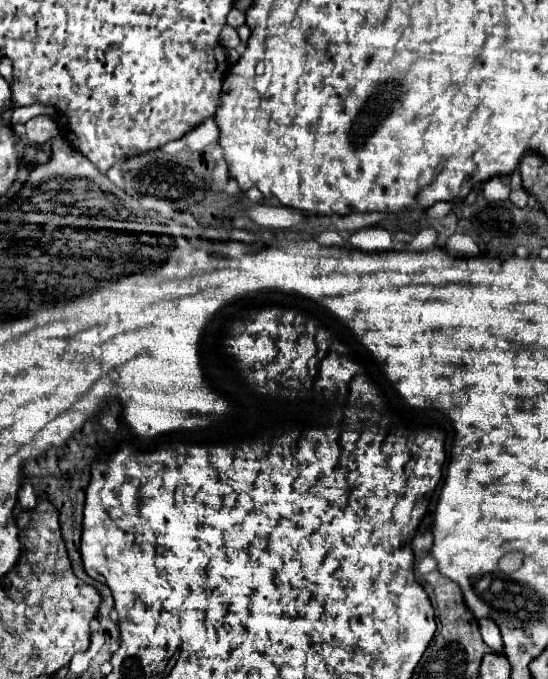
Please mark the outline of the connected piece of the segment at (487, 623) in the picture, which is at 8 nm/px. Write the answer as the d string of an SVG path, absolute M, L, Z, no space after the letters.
M479 619L479 625L481 625L481 635L483 635L483 641L493 649L493 651L501 651L503 649L503 639L501 639L501 633L499 633L499 627L493 619Z

